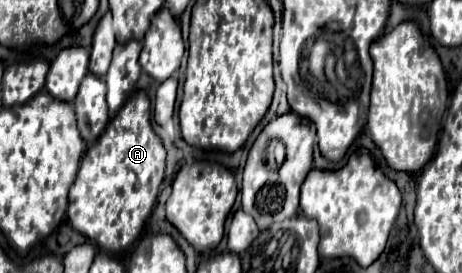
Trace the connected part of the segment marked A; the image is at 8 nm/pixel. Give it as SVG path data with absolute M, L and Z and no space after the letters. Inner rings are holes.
M135 91L81 159L77 179L69 191L67 215L73 229L83 233L87 239L95 241L101 249L109 253L125 249L127 245L135 243L137 237L141 235L143 225L157 203L159 185L163 177L165 177L165 147L151 127L151 103L145 91Z

